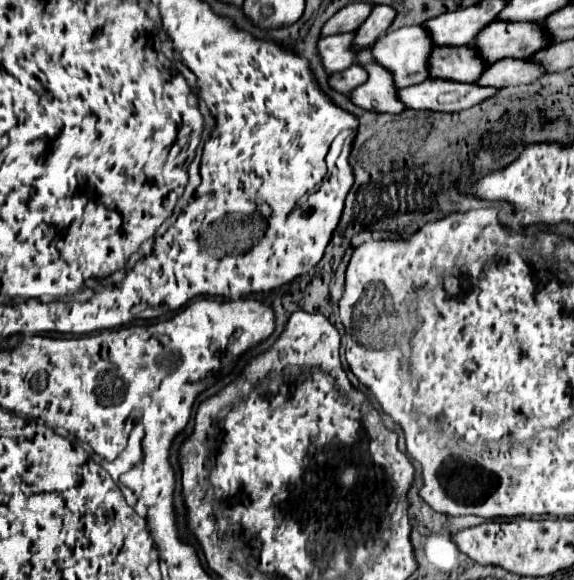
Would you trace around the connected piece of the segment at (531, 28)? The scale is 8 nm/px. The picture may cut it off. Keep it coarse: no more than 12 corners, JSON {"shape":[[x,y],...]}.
{"shape":[[492,22],[472,42],[486,64],[548,46],[538,22]]}

